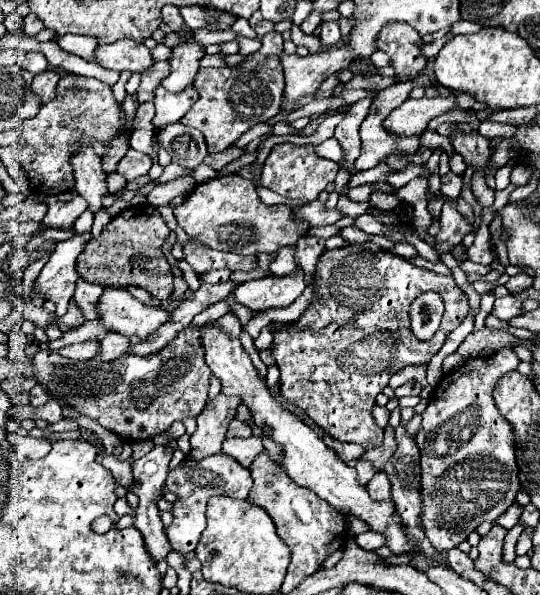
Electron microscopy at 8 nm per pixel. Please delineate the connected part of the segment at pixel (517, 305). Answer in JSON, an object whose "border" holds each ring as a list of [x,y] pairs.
{"border":[[[506,295],[502,299],[496,299],[492,315],[502,321],[510,321],[510,319],[522,315],[522,301],[518,301],[514,295]]]}

